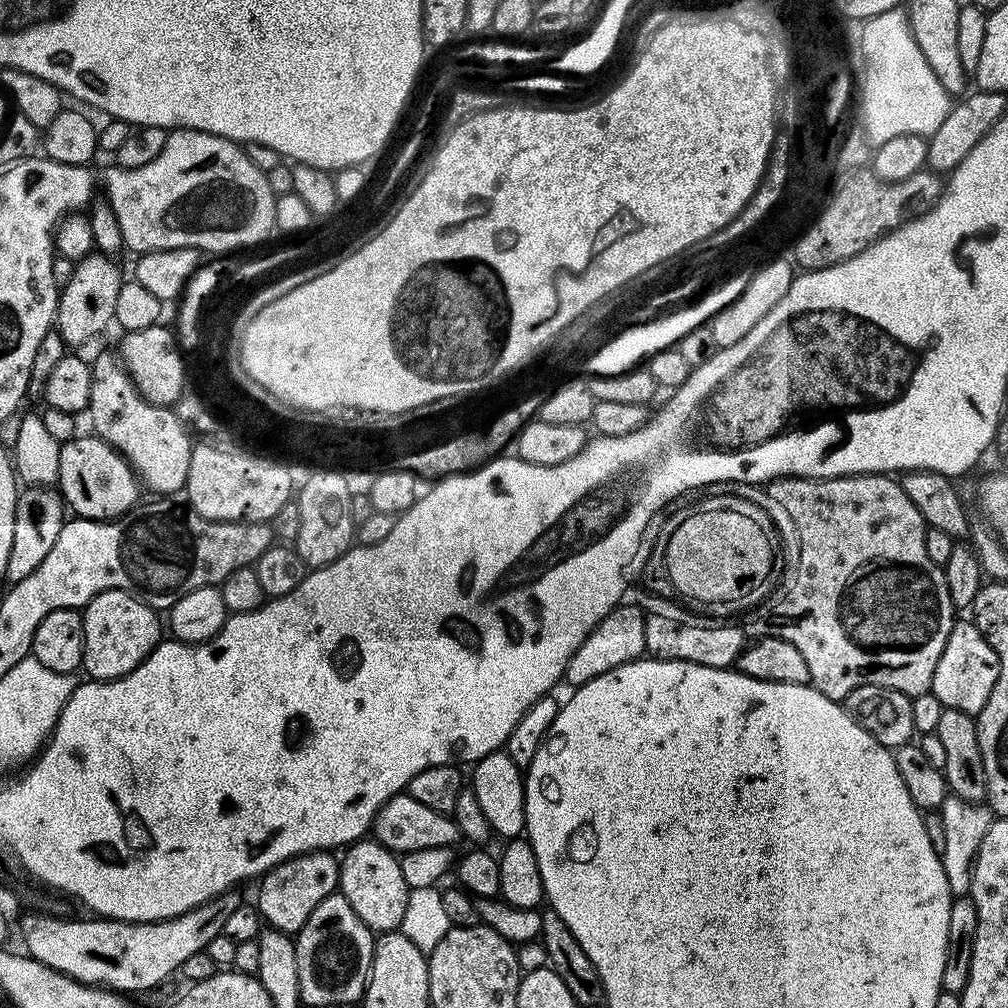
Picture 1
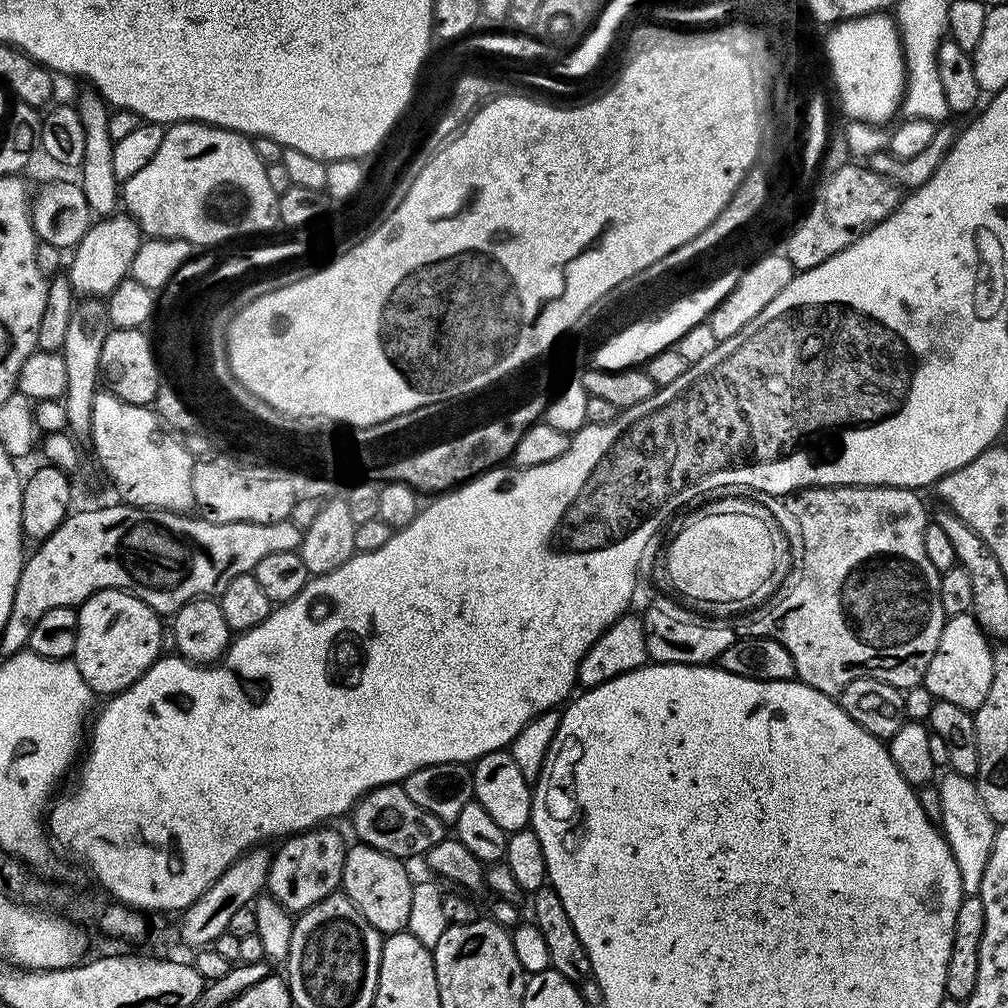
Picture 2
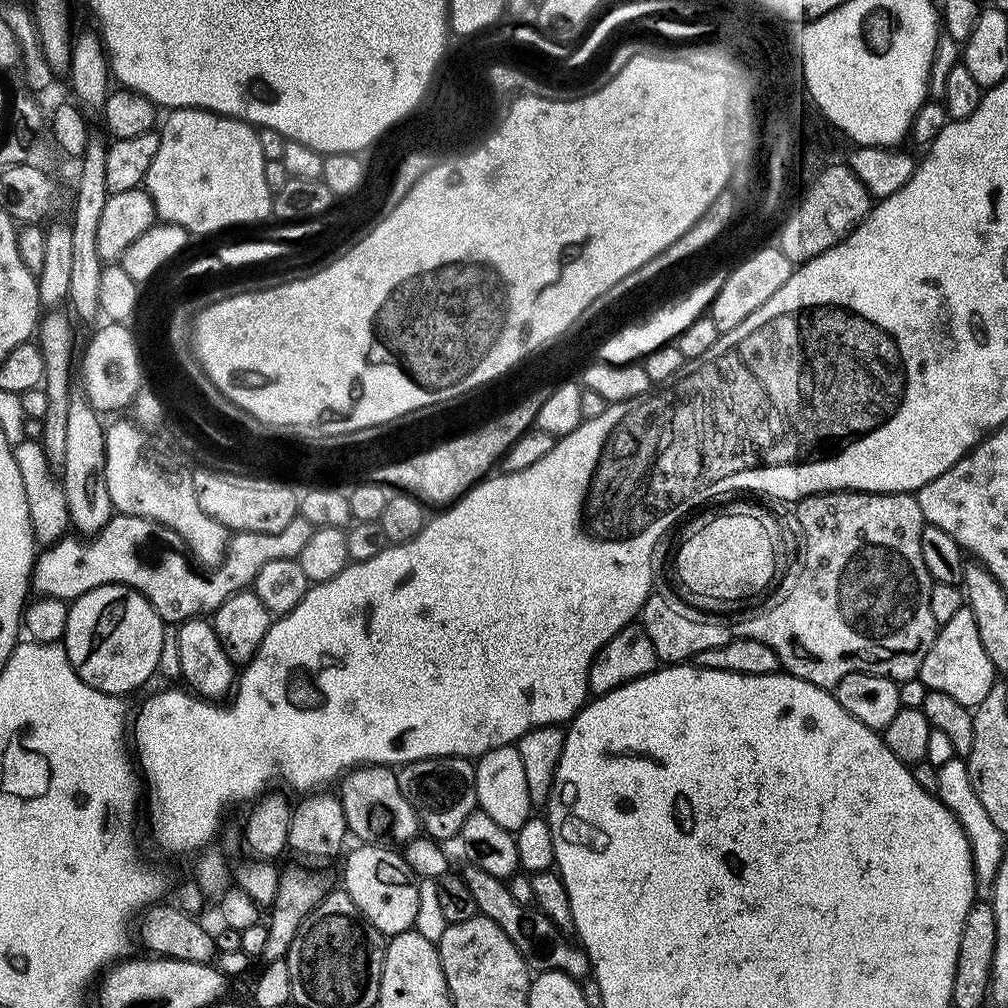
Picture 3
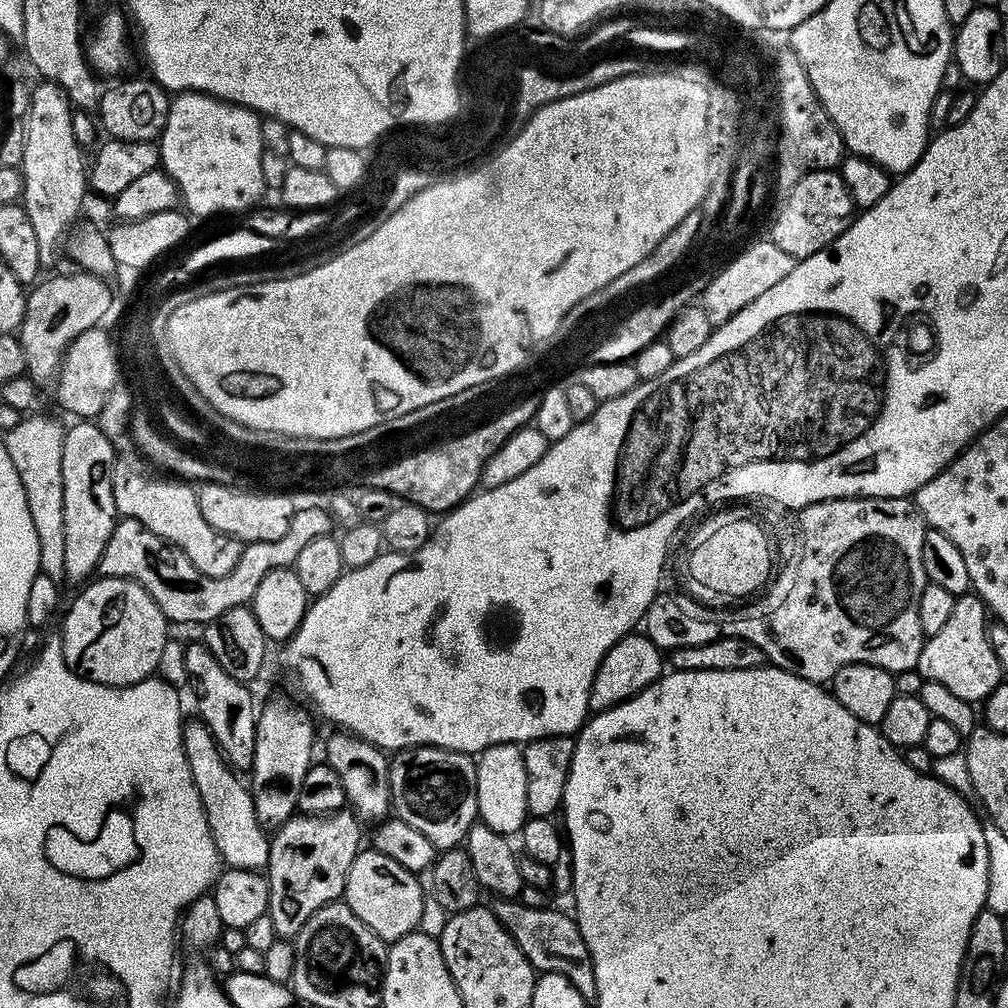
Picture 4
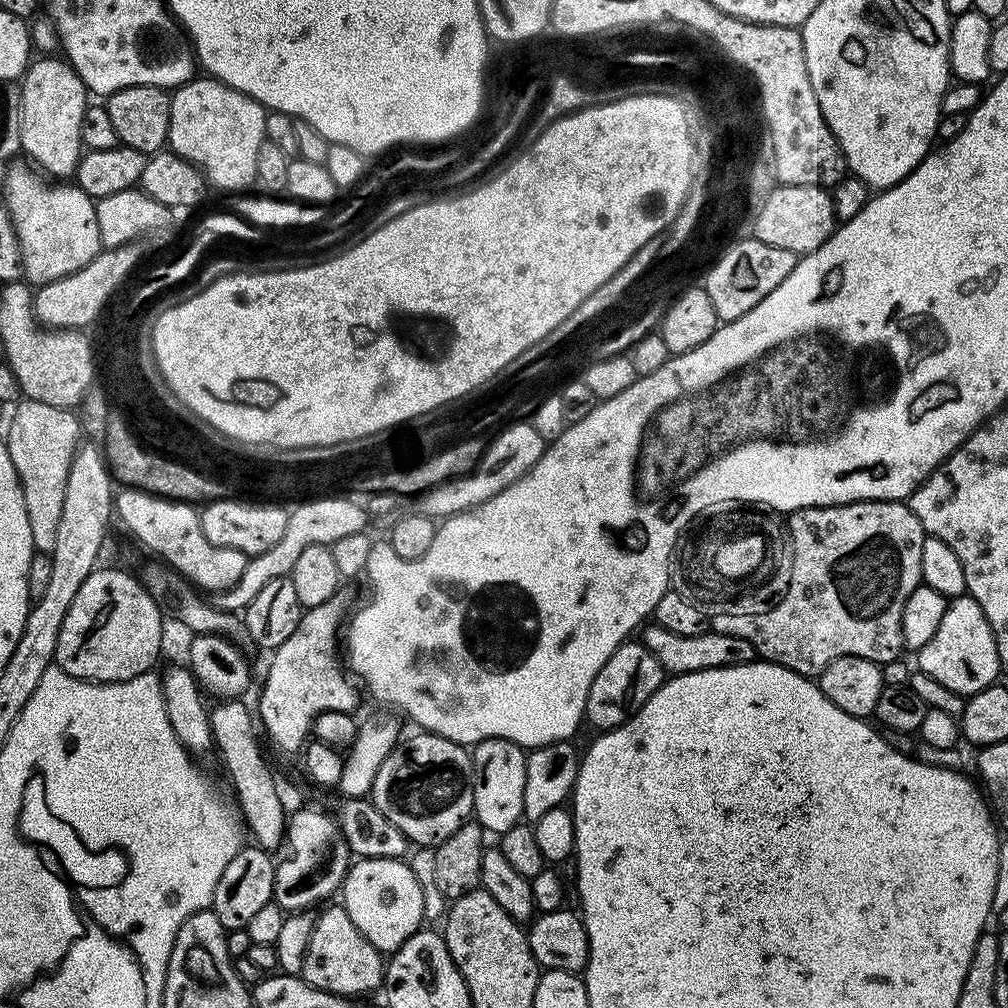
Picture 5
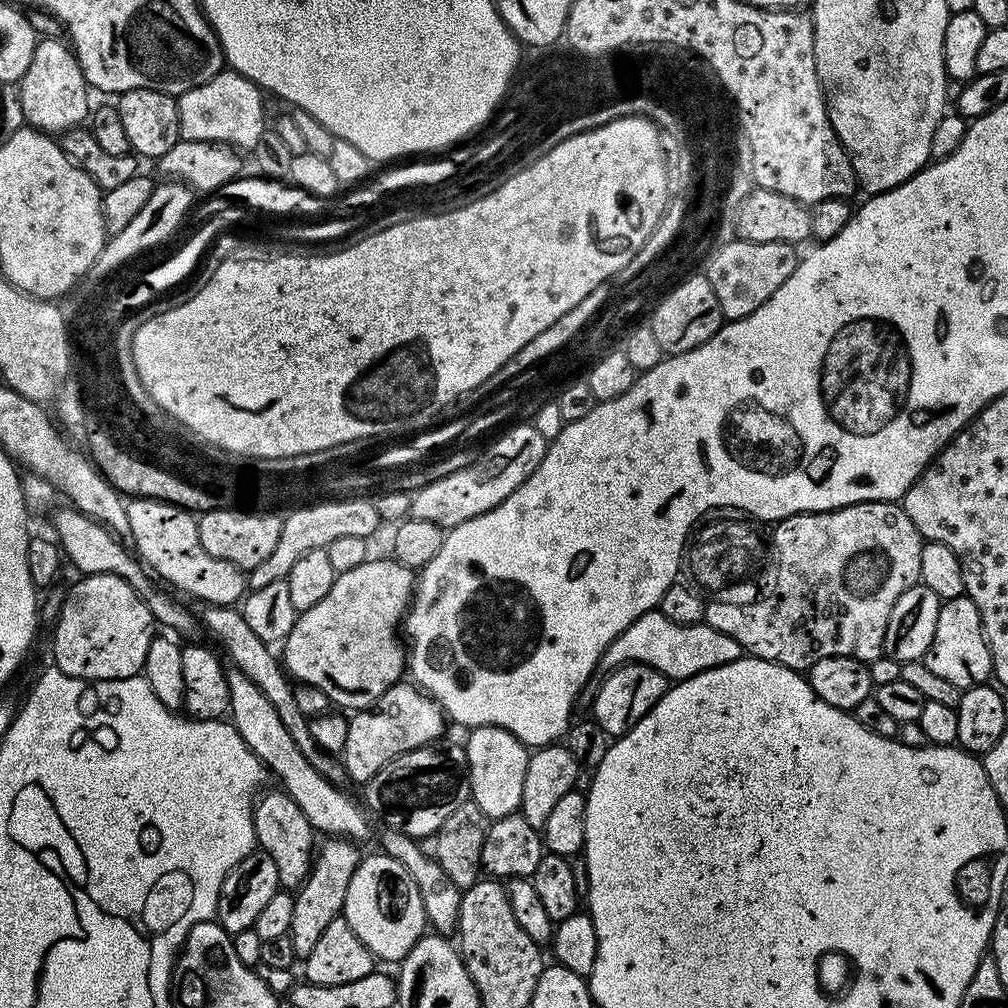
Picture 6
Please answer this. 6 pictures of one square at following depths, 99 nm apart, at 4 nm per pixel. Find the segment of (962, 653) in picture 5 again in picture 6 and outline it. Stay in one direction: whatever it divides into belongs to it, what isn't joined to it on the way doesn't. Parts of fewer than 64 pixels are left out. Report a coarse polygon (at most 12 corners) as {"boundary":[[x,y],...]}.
{"boundary":[[967,594],[941,603],[923,661],[961,690],[993,679]]}

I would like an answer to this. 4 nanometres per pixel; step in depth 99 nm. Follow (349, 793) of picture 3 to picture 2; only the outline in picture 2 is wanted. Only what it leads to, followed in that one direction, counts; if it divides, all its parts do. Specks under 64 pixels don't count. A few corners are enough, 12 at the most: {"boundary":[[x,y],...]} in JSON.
{"boundary":[[401,785],[368,792],[351,820],[361,843],[421,857],[446,825]]}

